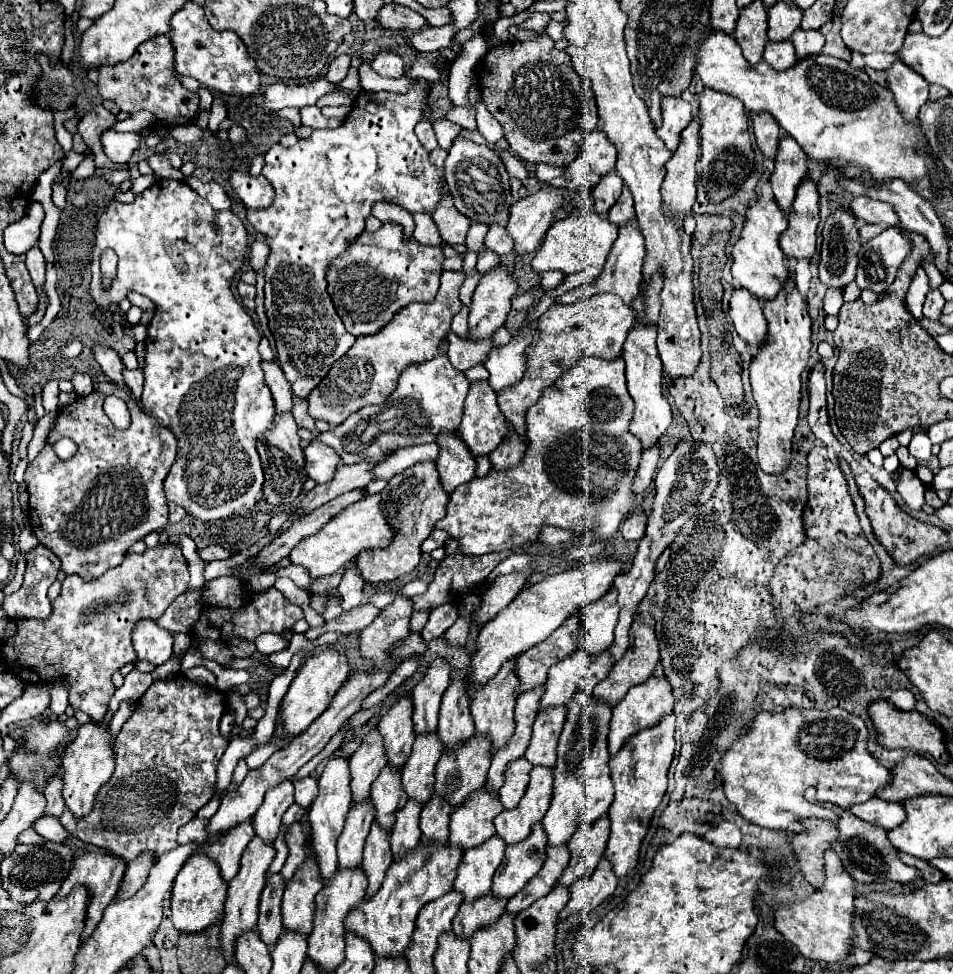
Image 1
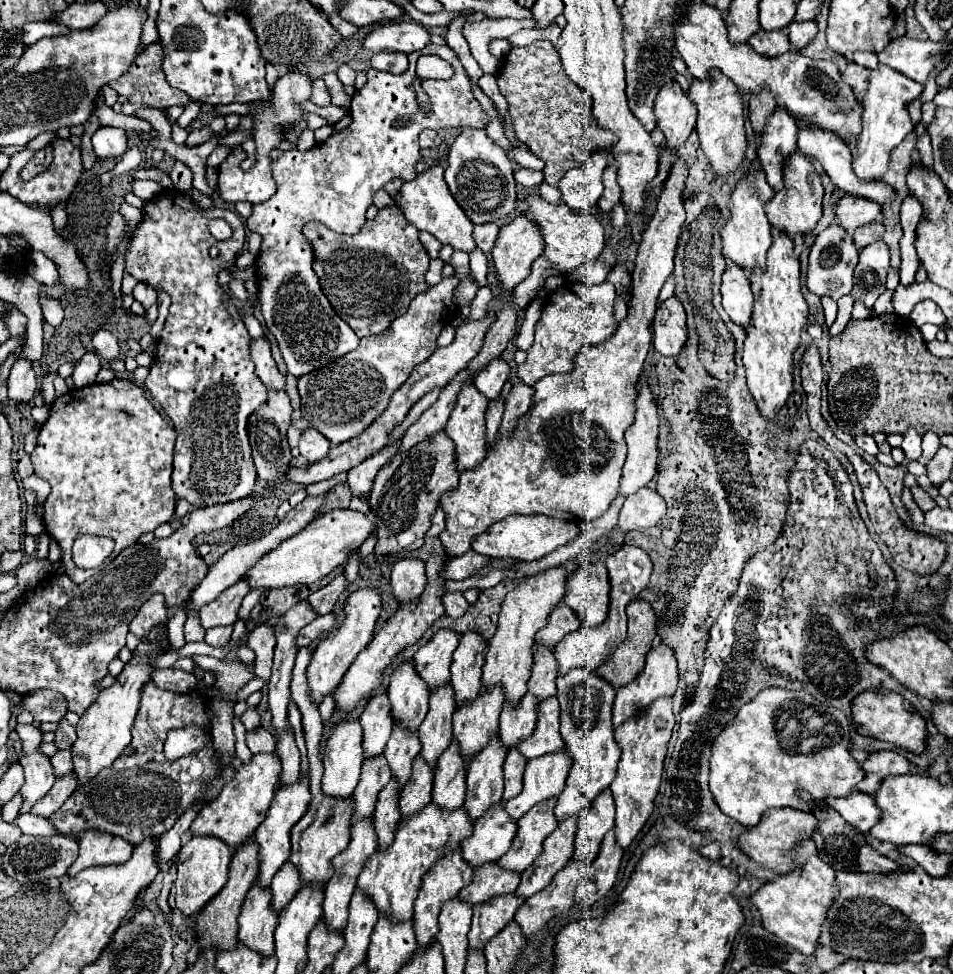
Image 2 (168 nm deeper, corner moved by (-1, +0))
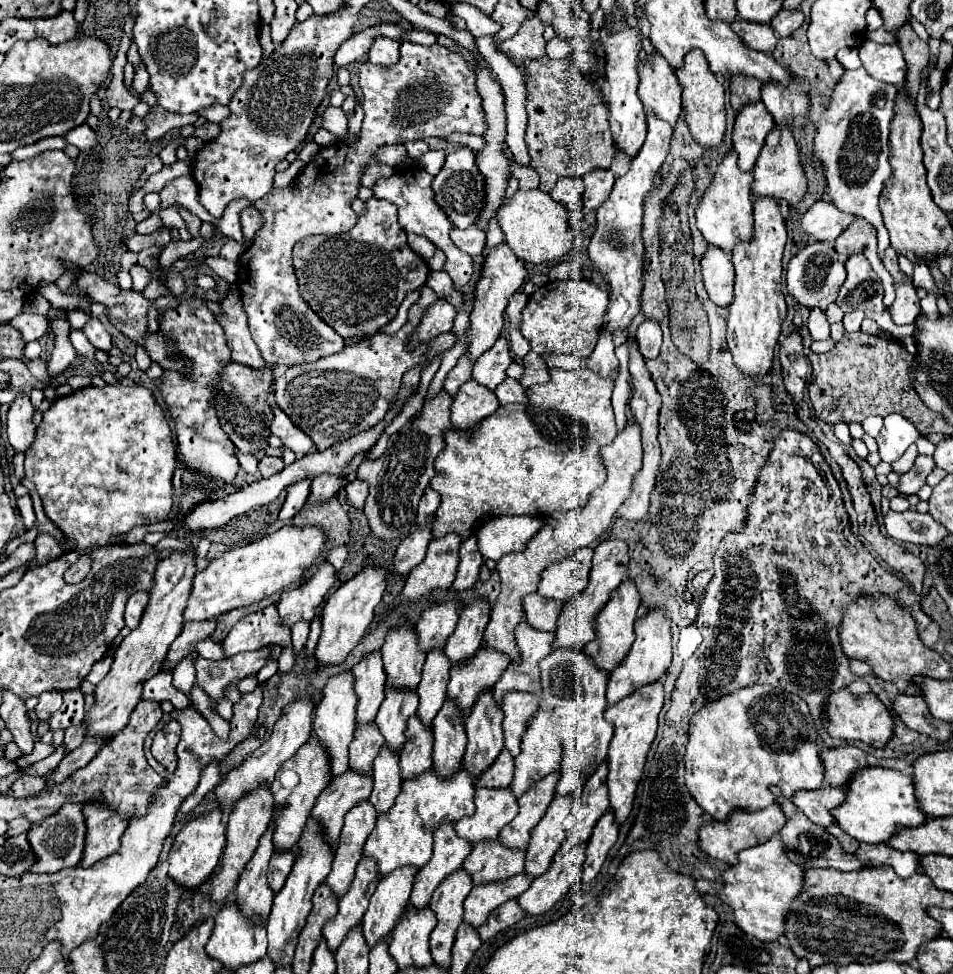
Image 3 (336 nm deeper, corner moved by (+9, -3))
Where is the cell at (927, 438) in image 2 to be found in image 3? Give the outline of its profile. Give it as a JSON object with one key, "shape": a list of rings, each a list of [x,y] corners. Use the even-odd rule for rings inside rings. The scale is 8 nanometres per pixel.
{"shape":[[[910,445],[908,447],[908,451],[898,459],[898,461],[894,461],[894,465],[892,465],[892,469],[896,471],[896,473],[906,473],[908,469],[912,469],[912,465],[914,465],[914,459],[918,457],[918,449],[916,449],[916,445]]]}

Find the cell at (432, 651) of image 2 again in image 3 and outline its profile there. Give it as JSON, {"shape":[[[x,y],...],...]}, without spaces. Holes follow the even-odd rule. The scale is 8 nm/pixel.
{"shape":[[[456,599],[448,601],[444,605],[436,605],[424,611],[422,619],[416,625],[418,635],[418,647],[424,649],[424,653],[430,653],[430,649],[444,649],[448,637],[456,629],[458,623],[458,605]]]}

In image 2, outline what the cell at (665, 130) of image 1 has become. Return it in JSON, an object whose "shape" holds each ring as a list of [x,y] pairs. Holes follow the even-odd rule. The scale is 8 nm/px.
{"shape":[[[676,80],[666,82],[654,102],[658,128],[664,132],[668,146],[680,146],[696,126],[696,110]]]}

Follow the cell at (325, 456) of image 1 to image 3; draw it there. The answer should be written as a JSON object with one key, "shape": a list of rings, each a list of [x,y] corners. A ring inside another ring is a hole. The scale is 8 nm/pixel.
{"shape":[[[272,405],[272,409],[274,409],[274,421],[270,425],[270,431],[282,439],[286,449],[294,451],[296,457],[306,457],[312,451],[316,451],[316,447],[312,445],[312,439],[304,431],[300,431],[280,407]]]}

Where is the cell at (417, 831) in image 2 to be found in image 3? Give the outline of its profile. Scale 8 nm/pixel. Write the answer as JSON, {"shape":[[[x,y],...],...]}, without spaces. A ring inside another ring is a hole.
{"shape":[[[430,769],[418,779],[402,783],[402,791],[396,797],[394,807],[388,813],[378,815],[376,827],[366,839],[362,855],[376,863],[378,877],[386,877],[398,867],[424,867],[432,855],[434,831],[444,823],[454,823],[474,813],[474,791],[472,777],[468,777],[464,769],[448,781],[440,781],[434,775],[434,769]]]}

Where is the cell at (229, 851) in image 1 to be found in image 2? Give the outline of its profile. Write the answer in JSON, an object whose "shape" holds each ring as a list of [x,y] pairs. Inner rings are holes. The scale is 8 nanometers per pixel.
{"shape":[[[274,752],[270,754],[254,754],[250,762],[242,764],[234,778],[222,788],[222,794],[208,802],[196,816],[192,824],[194,836],[216,836],[222,838],[232,850],[246,842],[254,830],[260,826],[262,818],[266,818],[270,802],[274,798],[274,788],[280,780],[280,762]]]}

